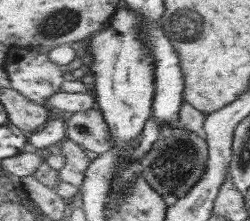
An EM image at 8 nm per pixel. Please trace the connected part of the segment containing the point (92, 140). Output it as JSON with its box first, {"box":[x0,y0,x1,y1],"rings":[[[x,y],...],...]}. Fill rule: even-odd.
{"box":[65,108,116,154],"rings":[[[94,108],[73,113],[65,120],[66,138],[97,154],[106,153],[116,145],[103,111]]]}

